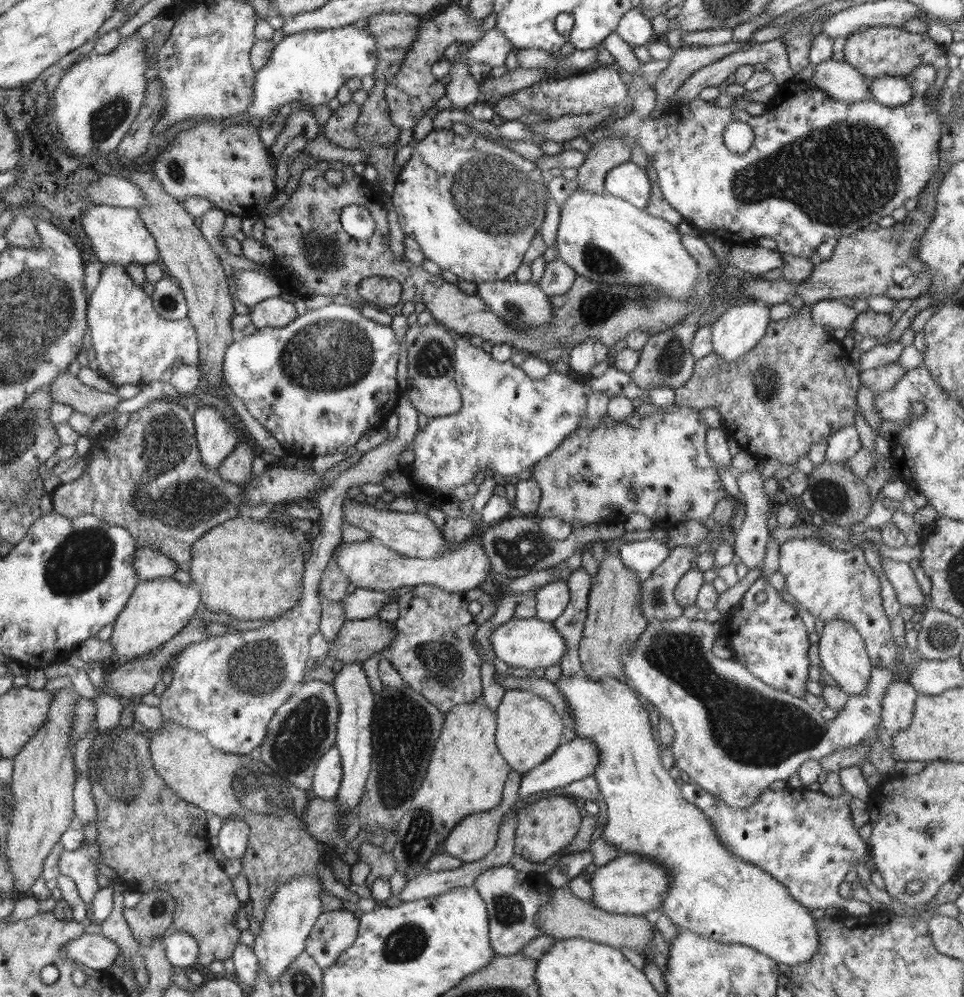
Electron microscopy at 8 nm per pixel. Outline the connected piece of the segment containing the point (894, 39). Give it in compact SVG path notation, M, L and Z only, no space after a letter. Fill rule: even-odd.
M900 27L861 29L846 36L846 40L840 45L844 50L844 61L860 71L868 84L883 75L905 78L922 64L932 64L936 71L947 68L945 46L930 38L927 33L906 32Z

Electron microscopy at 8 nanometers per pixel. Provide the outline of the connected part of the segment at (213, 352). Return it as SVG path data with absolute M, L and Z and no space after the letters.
M132 164L132 170L129 171L127 176L128 180L132 183L136 183L140 190L144 191L146 195L146 202L144 206L140 206L138 209L138 215L140 219L144 221L144 225L150 231L150 235L156 239L156 246L160 251L159 260L160 263L166 269L166 275L174 279L175 282L182 289L183 295L185 296L188 305L188 318L192 323L194 329L196 329L196 337L198 337L199 346L199 365L198 368L202 376L205 377L203 382L206 383L204 386L204 393L216 396L218 400L228 399L228 396L224 394L224 388L222 384L226 386L225 377L223 372L223 365L225 355L228 346L232 344L234 340L234 330L232 330L232 318L234 314L237 314L234 309L234 299L230 295L230 287L228 287L227 272L225 271L226 265L223 264L217 253L214 253L210 243L204 239L204 236L200 232L198 221L191 214L188 214L183 208L182 203L178 203L166 190L164 190L162 184L157 180L157 177L147 169L146 166L140 164Z

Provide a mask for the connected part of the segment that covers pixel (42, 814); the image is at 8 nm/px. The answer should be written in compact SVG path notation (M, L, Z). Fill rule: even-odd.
M56 690L52 692L54 700L48 710L44 726L36 732L32 740L28 740L22 750L14 756L12 783L9 784L14 798L13 812L10 814L9 830L6 832L6 864L14 877L14 894L30 894L30 889L43 874L46 858L52 850L61 843L62 835L67 831L74 816L73 790L75 786L75 764L73 753L68 750L68 743L72 737L72 707L78 696L74 690Z

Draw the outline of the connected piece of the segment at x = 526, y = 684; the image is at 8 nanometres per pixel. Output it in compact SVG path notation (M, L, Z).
M495 673L494 679L505 689L518 689L537 694L542 699L550 702L561 718L572 718L569 702L564 699L564 694L558 690L558 687L547 678L534 675L519 678L504 673Z

